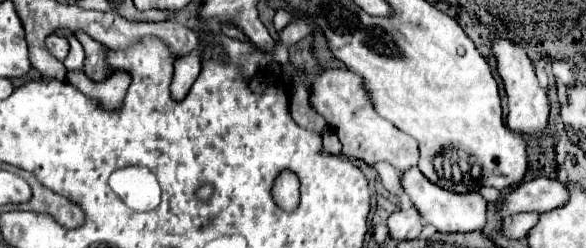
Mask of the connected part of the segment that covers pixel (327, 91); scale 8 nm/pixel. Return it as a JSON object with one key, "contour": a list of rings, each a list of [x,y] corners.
{"contour":[[[326,69],[310,83],[310,91],[312,107],[328,121],[330,129],[336,131],[344,157],[364,161],[366,165],[388,161],[398,171],[406,171],[418,165],[418,143],[378,115],[374,105],[370,105],[362,77],[346,69]]]}

